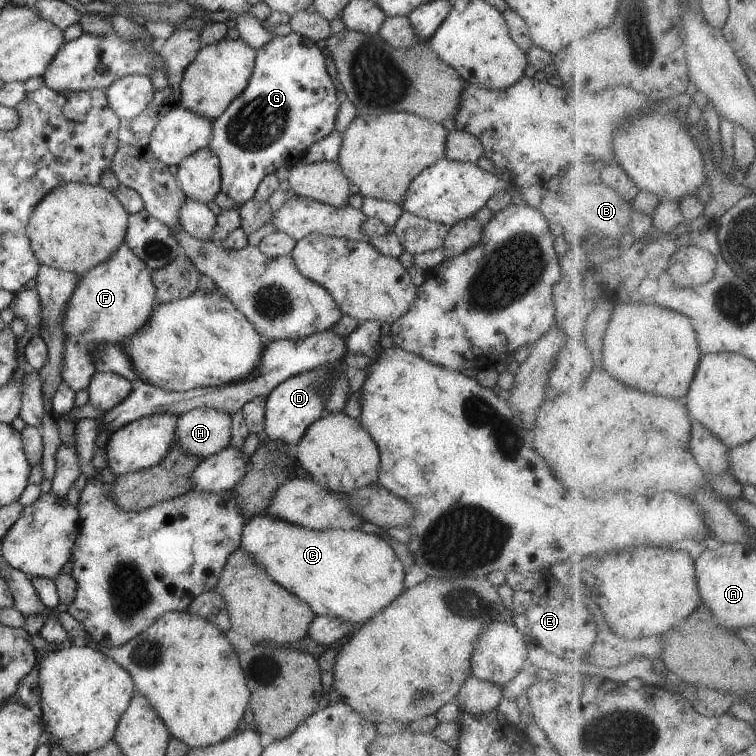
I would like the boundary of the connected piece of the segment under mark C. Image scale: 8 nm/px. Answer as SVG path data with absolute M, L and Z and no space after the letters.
M265 512L245 524L240 549L248 555L251 554L253 560L267 571L273 582L307 603L314 615L335 617L342 623L349 623L351 628L347 631L347 637L350 638L366 621L387 608L405 590L405 568L389 543L385 536L367 534L360 529L309 530L270 517Z

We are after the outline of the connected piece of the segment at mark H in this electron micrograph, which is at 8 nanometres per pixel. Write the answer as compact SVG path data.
M198 408L177 417L174 444L196 459L206 459L230 445L230 428L230 414Z

